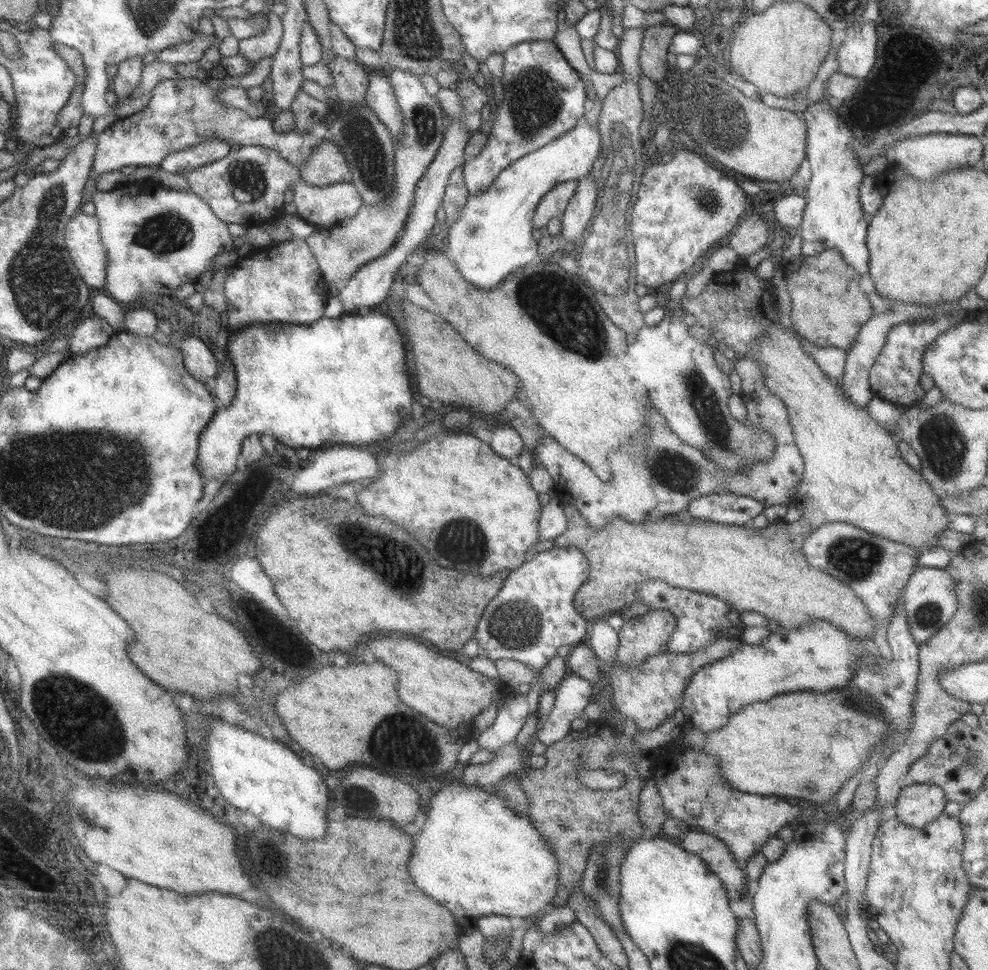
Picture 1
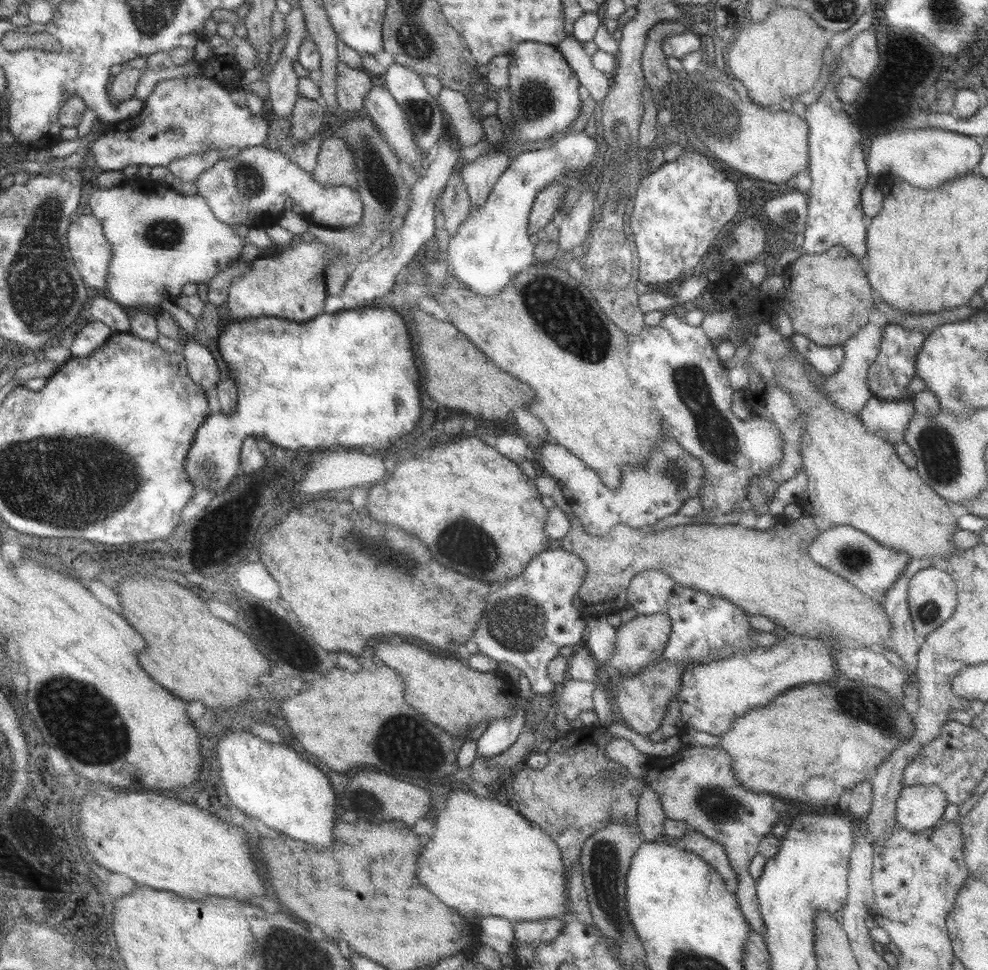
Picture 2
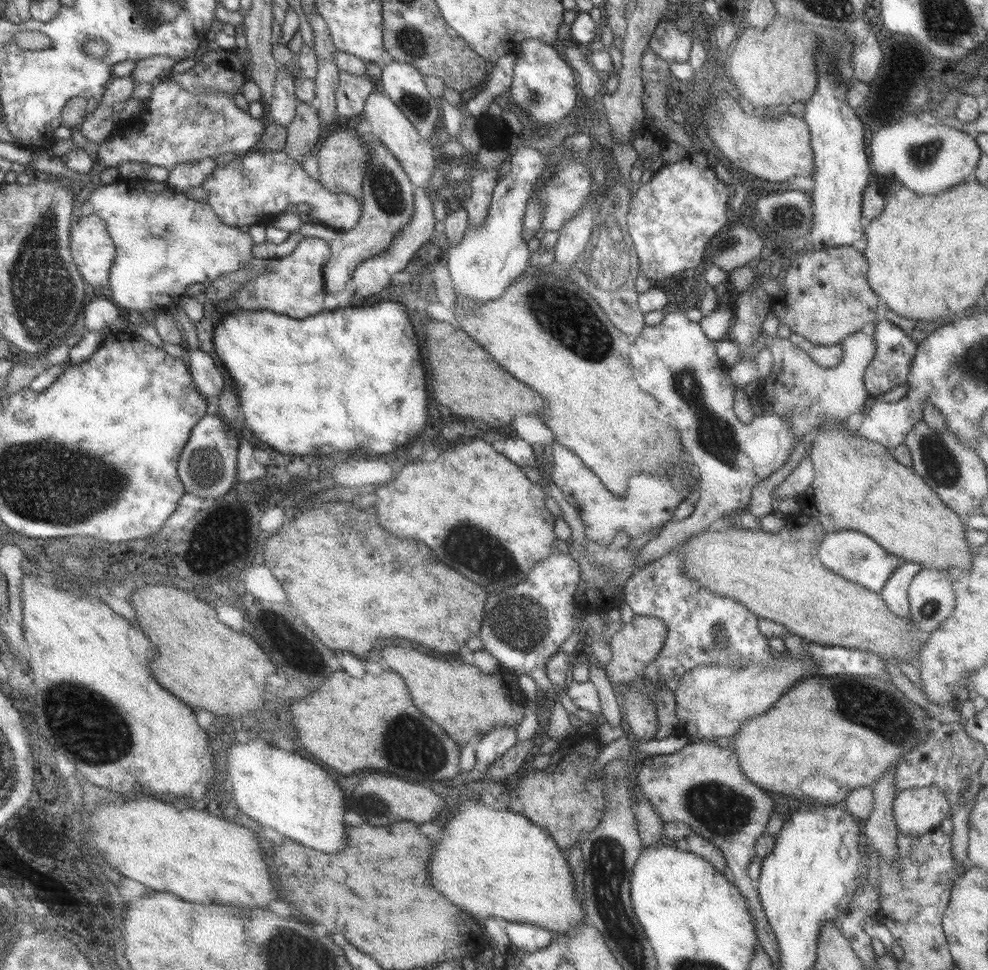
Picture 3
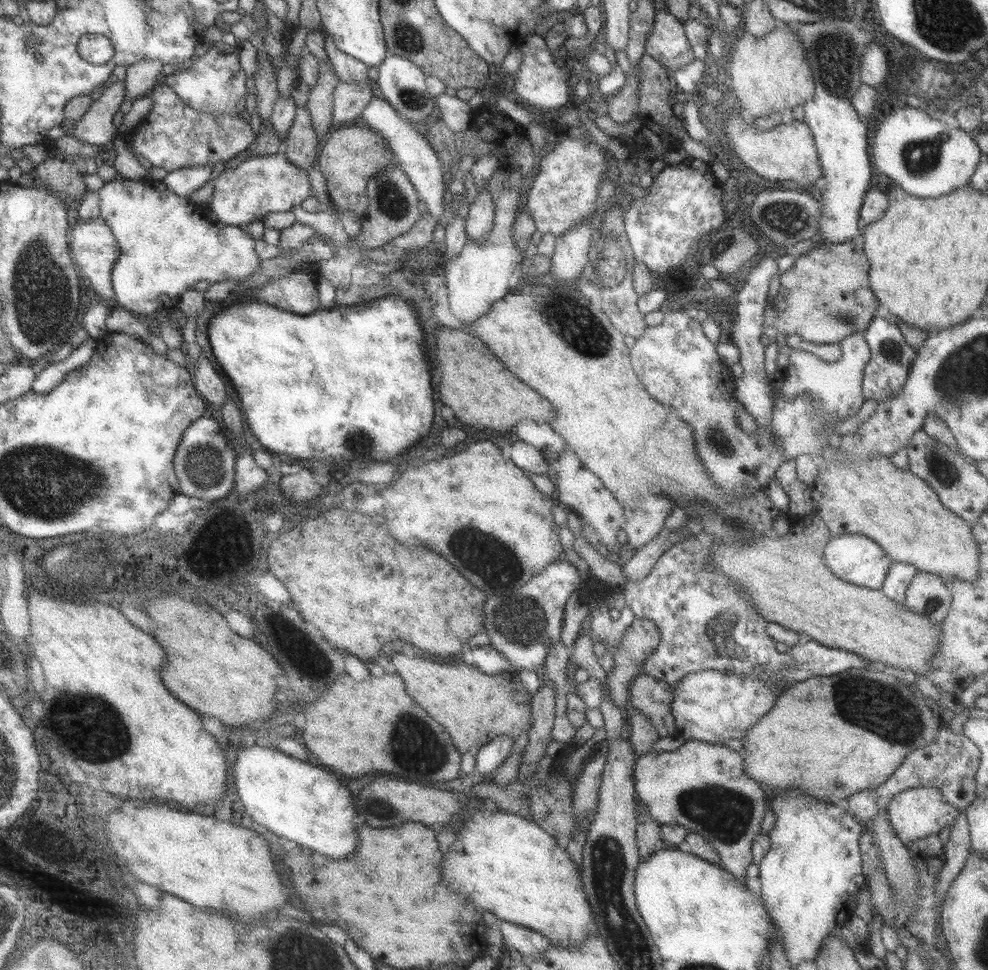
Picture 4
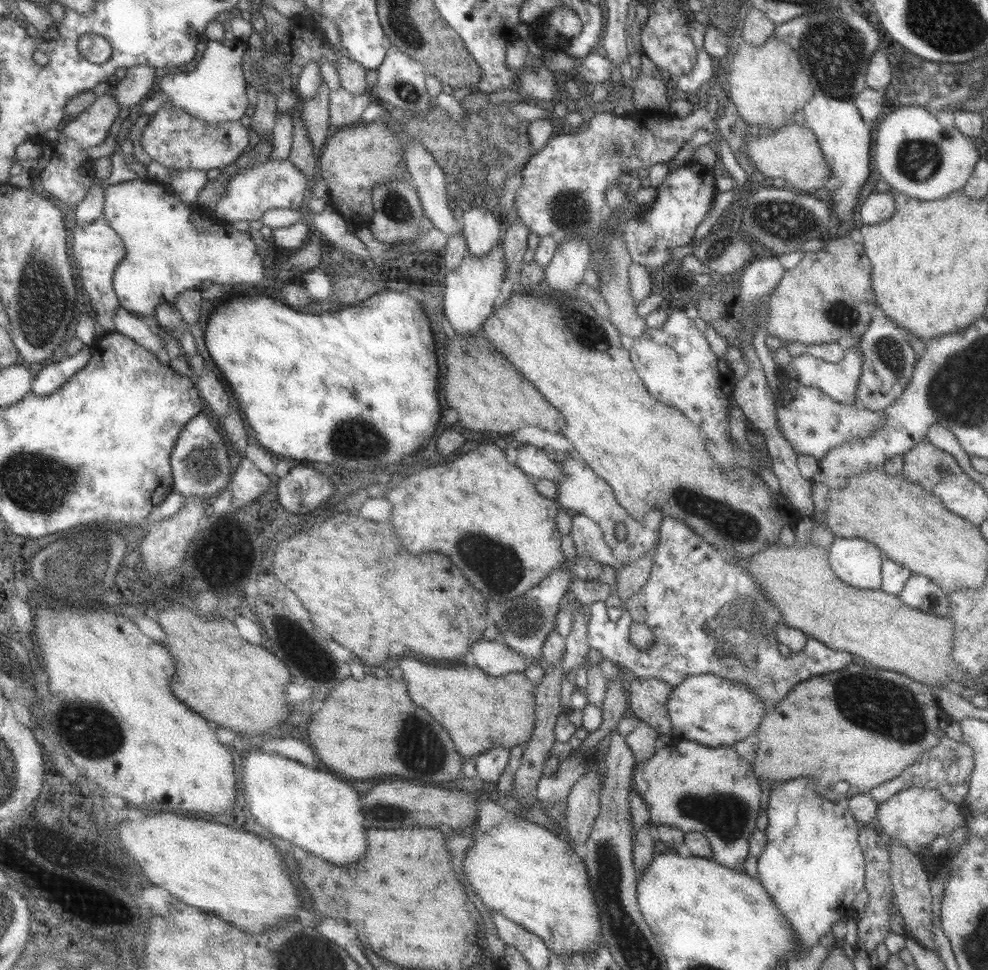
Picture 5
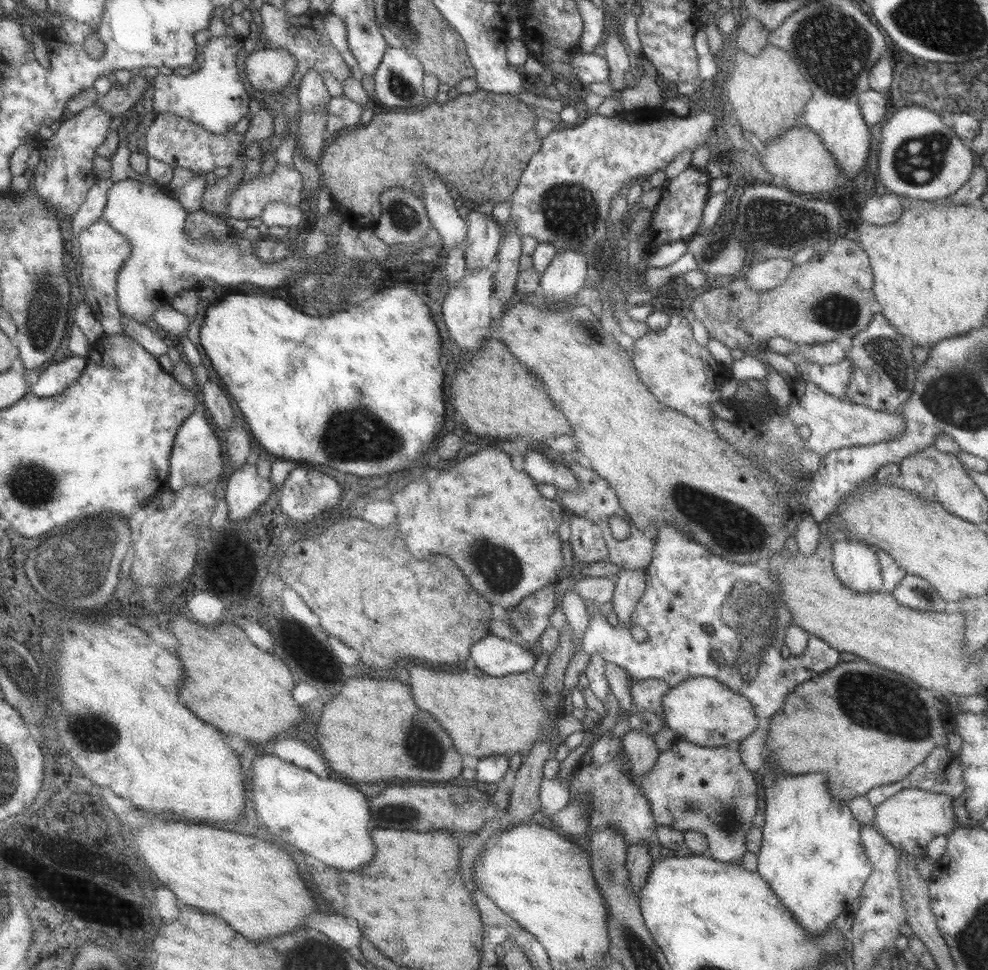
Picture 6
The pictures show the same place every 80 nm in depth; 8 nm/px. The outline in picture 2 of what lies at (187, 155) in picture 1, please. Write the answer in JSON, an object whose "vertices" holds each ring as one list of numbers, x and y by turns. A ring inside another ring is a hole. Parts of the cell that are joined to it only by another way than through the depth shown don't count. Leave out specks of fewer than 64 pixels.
{"vertices":[[215,149,207,153,179,158,171,163,168,169,176,178,195,183,204,172,213,168,219,160,222,160,223,154,224,151,221,151,221,149]]}

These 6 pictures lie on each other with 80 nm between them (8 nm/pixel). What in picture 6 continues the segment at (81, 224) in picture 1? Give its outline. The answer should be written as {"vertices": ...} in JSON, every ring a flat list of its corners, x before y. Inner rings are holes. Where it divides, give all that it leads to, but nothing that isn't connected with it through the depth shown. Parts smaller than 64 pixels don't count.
{"vertices":[[101,218,81,233,79,244,81,245,81,258,85,265,83,269,79,270,89,304,95,311,99,322,102,322,107,335,125,334,122,310,119,308,118,278,121,269,132,257,133,247,129,238,115,230,108,220]]}

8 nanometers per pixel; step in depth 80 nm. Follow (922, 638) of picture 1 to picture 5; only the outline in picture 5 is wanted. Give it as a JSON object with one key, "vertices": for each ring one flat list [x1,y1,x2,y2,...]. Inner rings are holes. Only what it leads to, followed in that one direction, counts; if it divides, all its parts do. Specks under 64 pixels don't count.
{"vertices":[[912,575,898,596,902,605,932,615,946,615,948,596,923,575]]}

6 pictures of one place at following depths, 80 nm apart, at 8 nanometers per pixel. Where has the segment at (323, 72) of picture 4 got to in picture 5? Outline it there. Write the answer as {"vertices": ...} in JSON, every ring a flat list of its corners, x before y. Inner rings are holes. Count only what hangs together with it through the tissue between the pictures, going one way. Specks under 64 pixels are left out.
{"vertices":[[321,80,321,85,319,85,315,97,302,102,300,107,301,116,299,116,299,119,305,125,305,131,307,131,307,137,310,138,313,150,324,146,326,139,329,137,327,134,330,130,328,116,329,92,331,91,327,88,324,80]]}

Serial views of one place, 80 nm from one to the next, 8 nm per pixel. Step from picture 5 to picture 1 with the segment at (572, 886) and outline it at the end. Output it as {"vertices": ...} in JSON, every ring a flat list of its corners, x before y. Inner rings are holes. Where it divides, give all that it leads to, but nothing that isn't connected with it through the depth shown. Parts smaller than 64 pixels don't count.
{"vertices":[[457,781,457,784,443,786,431,798,427,806,427,822,421,834,417,834,417,854,413,842,409,874,423,894,451,910,457,924,466,928,474,925,478,918,490,914,525,918,539,916,555,907,553,904,558,889,558,865,555,859,549,845,527,817,516,814,497,794,481,788,477,790]]}

